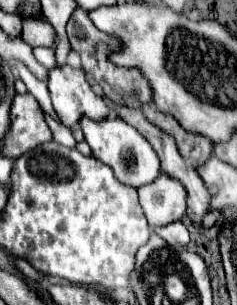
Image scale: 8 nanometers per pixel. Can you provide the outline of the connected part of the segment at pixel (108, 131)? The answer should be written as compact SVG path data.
M84 117L80 121L80 127L84 131L84 139L92 149L92 157L96 157L98 161L102 161L104 165L112 167L116 179L120 183L124 183L126 187L132 189L140 189L144 185L150 185L158 175L160 175L160 161L156 151L152 149L152 145L126 121L118 119L118 117L108 117L100 123Z

